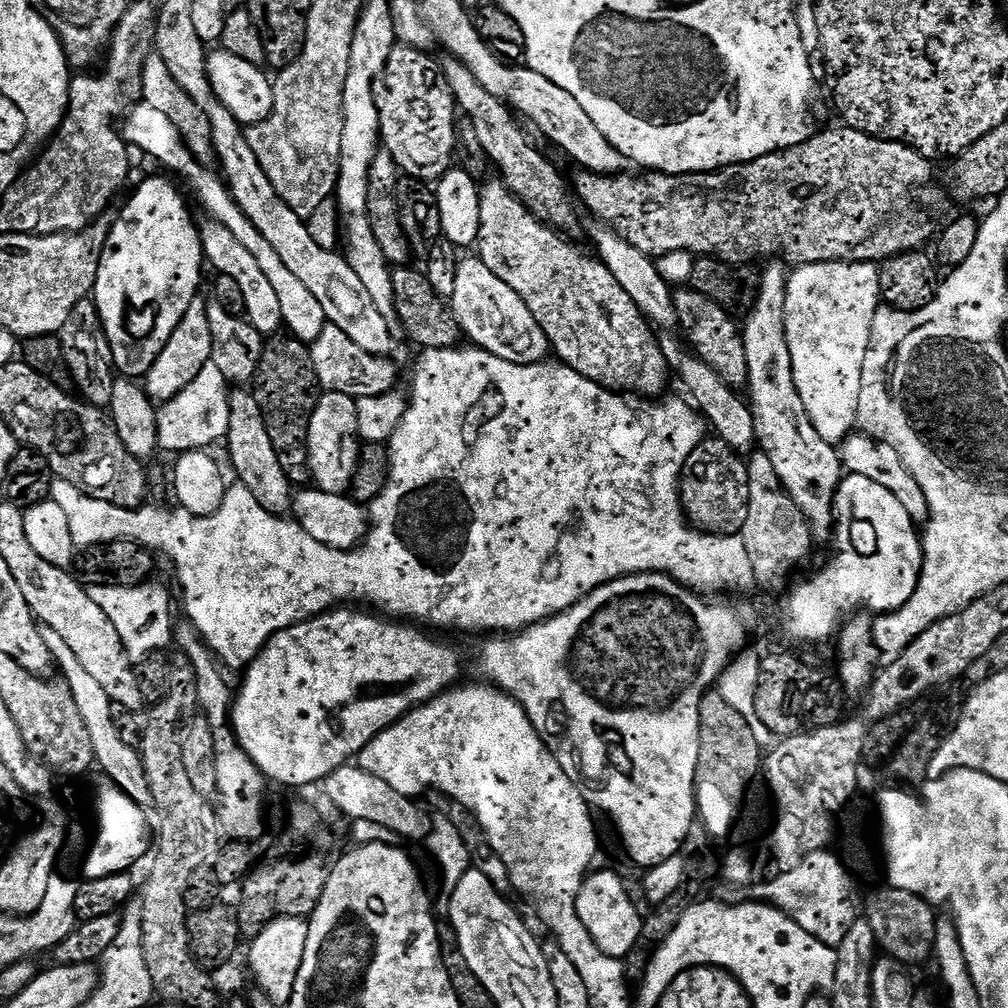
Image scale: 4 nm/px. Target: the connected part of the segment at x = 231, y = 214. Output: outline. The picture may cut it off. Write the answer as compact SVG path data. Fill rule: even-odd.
M143 102L137 103L129 108L123 117L122 135L124 143L135 151L137 148L138 151L153 156L162 167L169 168L170 171L177 172L182 179L188 180L189 186L196 191L201 206L208 211L207 215L211 219L217 220L222 226L226 226L226 230L230 230L230 234L234 234L234 238L238 238L238 242L242 242L242 246L246 246L246 250L250 250L250 254L254 254L258 267L265 272L266 279L272 283L273 289L278 293L284 328L297 340L301 340L309 346L319 338L328 319L322 310L322 305L318 303L318 298L314 298L314 294L310 294L310 290L306 290L305 284L291 270L286 270L286 265L282 262L282 258L278 258L274 246L270 246L270 242L266 242L266 238L262 238L262 234L258 234L254 222L250 222L250 218L246 218L246 214L242 214L242 210L228 192L225 181L215 171L213 171L214 173L207 172L204 169L207 167L190 154L188 147L184 145L184 140L180 137L180 131L170 122L170 118L166 118L161 112L154 110L154 106Z

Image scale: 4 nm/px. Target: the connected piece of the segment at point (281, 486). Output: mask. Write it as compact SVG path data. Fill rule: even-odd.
M236 390L230 395L227 444L228 452L232 455L232 468L236 471L235 479L246 485L250 494L254 494L254 498L258 498L258 506L262 506L275 516L287 517L292 512L294 488L288 483L288 475L282 470L282 462L278 462L278 454L274 454L270 434L266 434L266 422L262 418L262 410L251 391Z

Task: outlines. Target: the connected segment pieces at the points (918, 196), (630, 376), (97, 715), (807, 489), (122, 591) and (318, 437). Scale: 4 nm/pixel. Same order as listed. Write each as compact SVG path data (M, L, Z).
M847 126L839 127L809 135L803 144L784 152L766 154L745 164L731 164L715 172L665 176L663 172L649 171L640 174L644 176L600 176L580 170L574 196L596 215L599 223L613 228L630 246L653 258L671 252L691 252L733 266L748 266L756 262L752 260L767 261L780 255L792 266L839 260L846 264L871 264L889 260L900 252L923 249L924 243L937 235L936 207L944 200L938 189L925 187L932 180L933 161L909 144L879 140Z
M499 178L489 179L480 190L480 238L478 259L486 262L534 314L538 326L546 334L551 351L556 352L569 368L590 378L617 394L635 394L641 398L660 398L665 395L670 369L660 349L657 333L648 317L638 310L634 298L622 290L618 278L595 255L584 256L580 248L571 244L555 228L538 219L520 199L506 188Z
M41 627L42 642L46 642L46 650L51 654L55 667L60 667L64 671L63 679L72 691L78 712L82 714L82 720L86 722L86 730L90 730L90 742L94 742L95 763L100 764L104 771L103 775L111 780L113 784L119 785L128 796L139 797L148 791L148 779L144 773L144 763L140 761L140 753L136 748L126 746L116 729L114 714L112 713L113 702L102 690L102 685L92 677L91 674L78 662L74 650L66 646L66 638L61 638L52 628Z
M780 262L769 263L768 266L768 269L760 272L760 290L756 294L756 302L747 313L748 321L742 324L748 367L747 399L754 418L759 451L770 458L774 474L778 474L789 498L802 510L812 527L813 537L820 541L827 536L829 539L834 532L836 491L842 479L840 454L830 442L822 438L822 434L818 434L818 430L814 430L814 422L810 422L806 406L802 406L802 394L798 394L798 386L794 386L794 370L786 334L786 313L790 308L790 272Z
M96 582L88 588L90 598L94 598L94 602L102 606L106 618L114 622L114 630L118 630L118 638L122 638L124 649L136 662L140 662L143 656L148 656L151 652L162 651L174 640L172 600L162 585L152 583L141 582L131 586L121 586L117 583Z
M325 391L310 418L308 431L308 470L311 483L326 494L345 495L351 489L356 470L360 467L361 447L356 400L346 394Z

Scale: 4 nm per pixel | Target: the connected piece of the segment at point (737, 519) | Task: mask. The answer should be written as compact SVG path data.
M706 438L686 458L684 474L680 477L680 503L691 527L710 532L713 536L743 533L750 506L748 466L745 457L719 438Z

